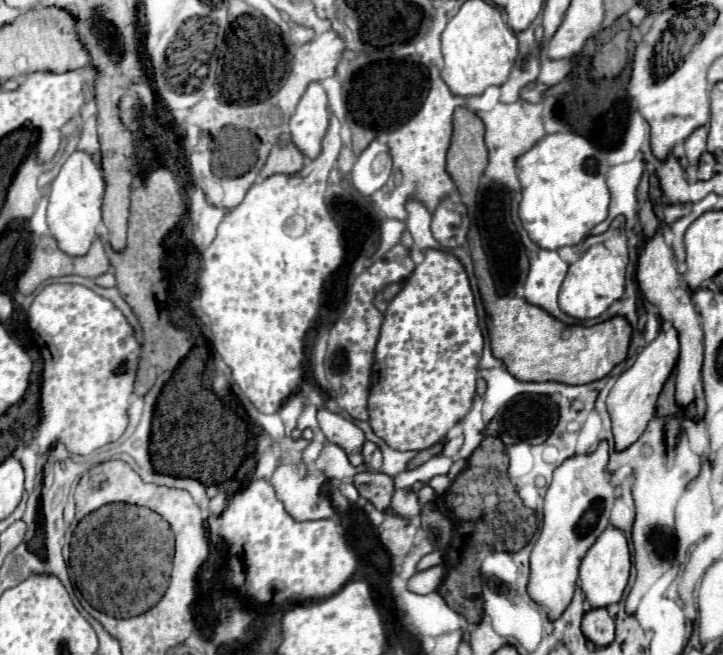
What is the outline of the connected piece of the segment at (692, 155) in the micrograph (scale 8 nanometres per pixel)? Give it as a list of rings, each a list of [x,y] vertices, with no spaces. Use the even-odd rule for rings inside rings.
[[[697,127],[687,139],[685,139],[685,157],[687,157],[687,163],[691,165],[697,165],[701,153],[705,151],[705,145],[707,145],[707,127]]]

